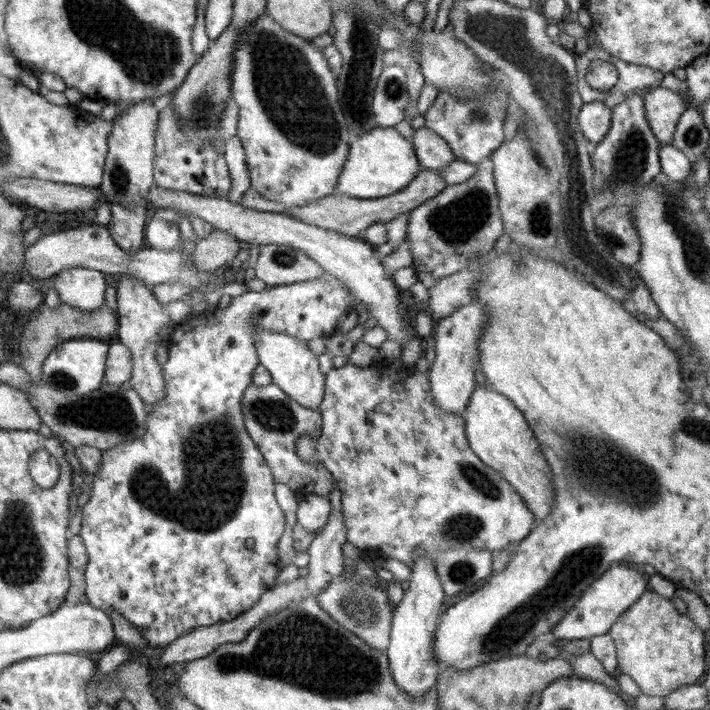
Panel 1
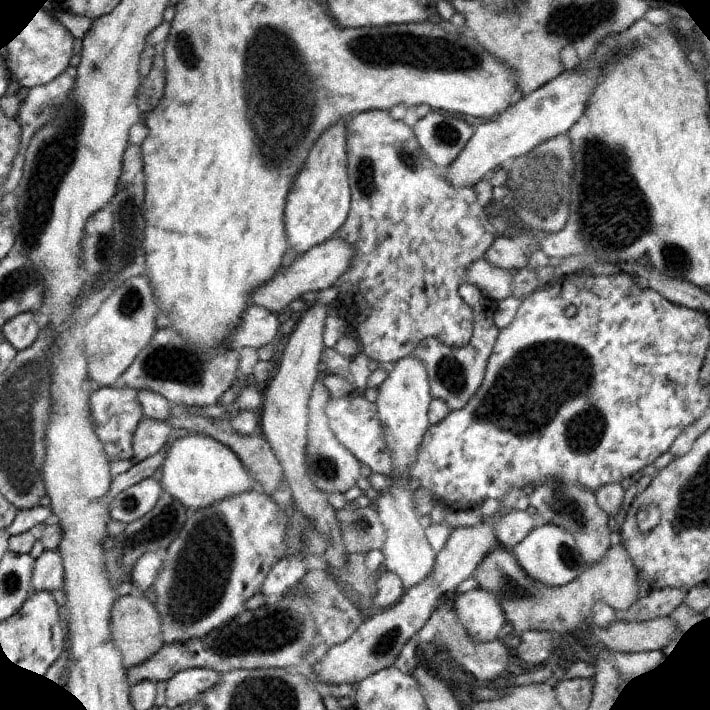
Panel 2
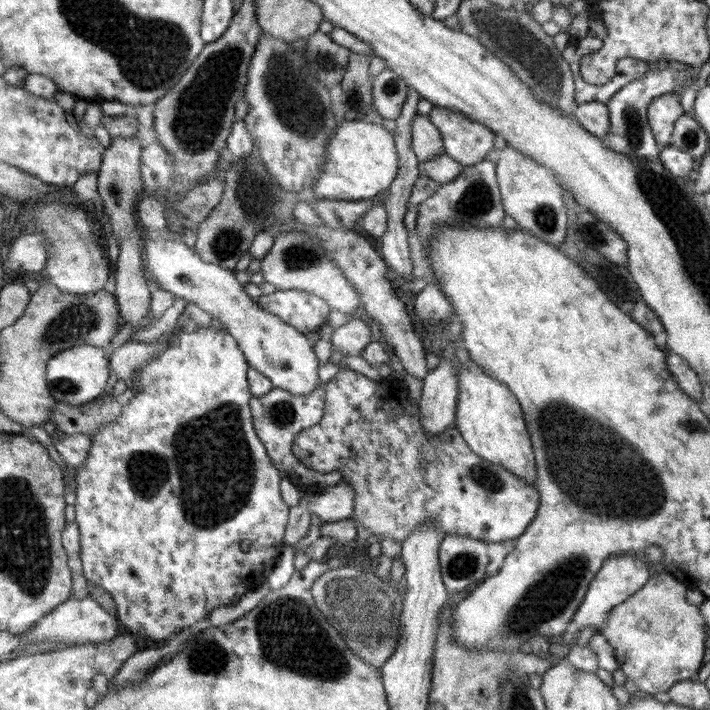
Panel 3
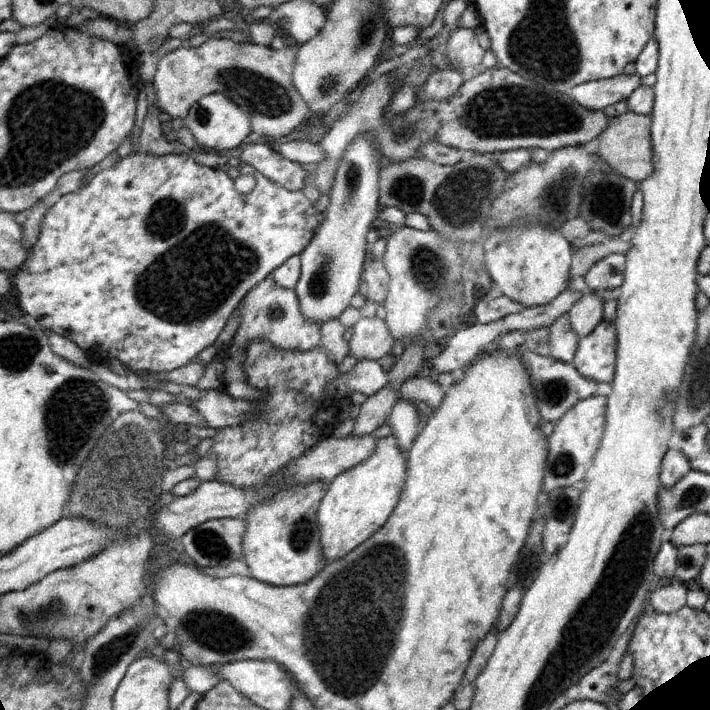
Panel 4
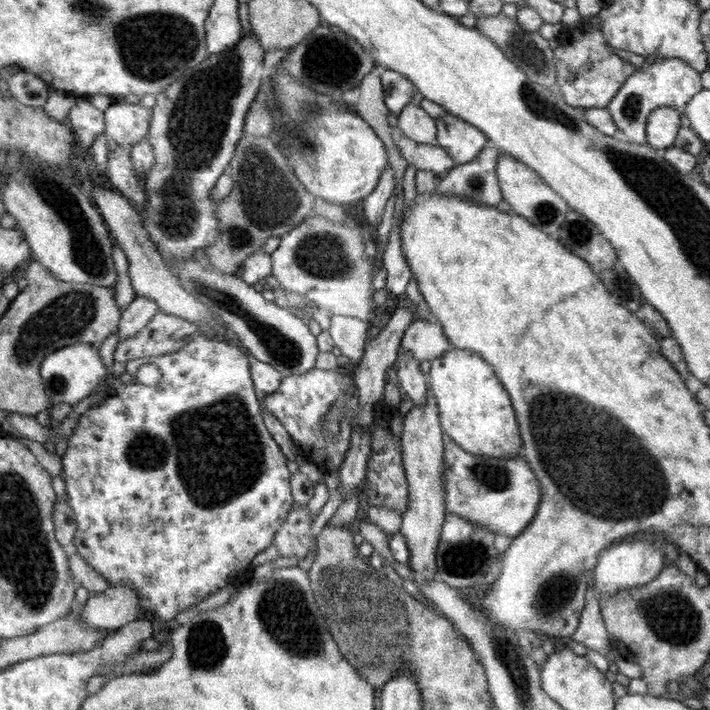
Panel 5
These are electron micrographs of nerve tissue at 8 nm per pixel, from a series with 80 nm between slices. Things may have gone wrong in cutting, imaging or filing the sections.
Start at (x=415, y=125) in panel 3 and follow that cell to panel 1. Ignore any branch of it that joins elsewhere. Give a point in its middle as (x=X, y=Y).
(x=433, y=154)

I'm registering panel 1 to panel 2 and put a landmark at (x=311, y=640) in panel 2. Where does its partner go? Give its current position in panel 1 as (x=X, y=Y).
(x=169, y=134)

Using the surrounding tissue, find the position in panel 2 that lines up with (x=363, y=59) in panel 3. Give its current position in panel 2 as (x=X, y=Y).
(x=127, y=544)

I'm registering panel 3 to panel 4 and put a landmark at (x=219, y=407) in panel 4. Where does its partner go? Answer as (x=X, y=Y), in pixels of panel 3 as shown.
(x=338, y=498)

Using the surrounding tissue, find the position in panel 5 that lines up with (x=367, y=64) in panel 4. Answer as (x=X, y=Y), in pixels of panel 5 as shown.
(x=89, y=214)

